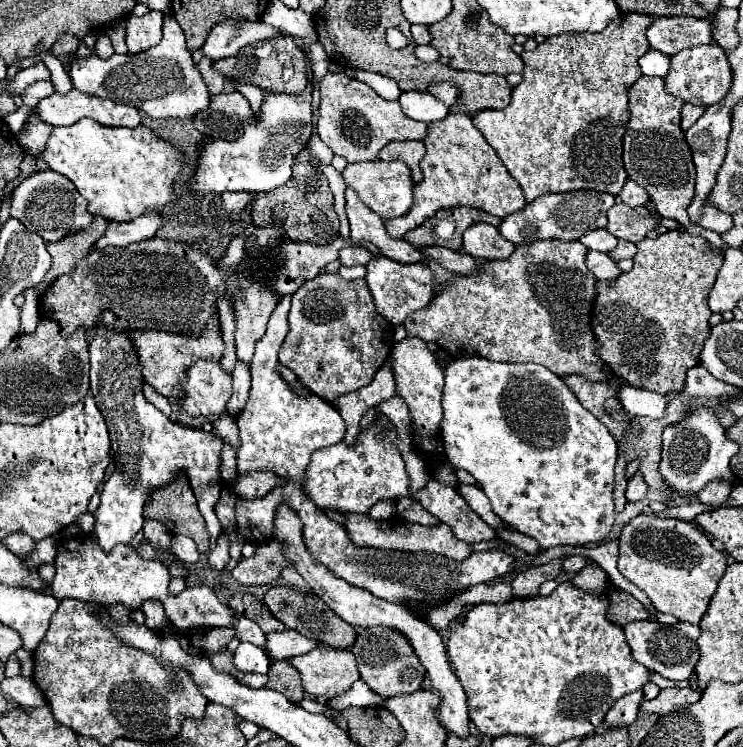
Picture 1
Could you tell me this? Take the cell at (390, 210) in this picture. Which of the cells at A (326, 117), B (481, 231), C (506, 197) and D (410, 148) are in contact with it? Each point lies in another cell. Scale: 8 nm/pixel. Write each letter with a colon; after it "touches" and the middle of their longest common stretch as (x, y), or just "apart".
A: touches (363, 161)
B: apart
C: touches (409, 208)
D: touches (403, 163)

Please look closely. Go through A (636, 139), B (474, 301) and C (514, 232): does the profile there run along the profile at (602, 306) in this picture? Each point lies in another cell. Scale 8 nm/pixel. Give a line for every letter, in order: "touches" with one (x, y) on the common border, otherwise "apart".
A: touches (704, 239)
B: touches (591, 327)
C: touches (606, 215)

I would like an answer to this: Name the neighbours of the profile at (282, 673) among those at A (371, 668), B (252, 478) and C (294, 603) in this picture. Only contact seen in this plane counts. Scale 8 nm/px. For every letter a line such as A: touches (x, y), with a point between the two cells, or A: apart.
A: apart
B: apart
C: apart

